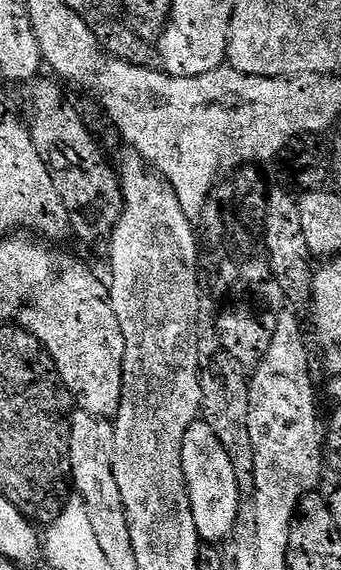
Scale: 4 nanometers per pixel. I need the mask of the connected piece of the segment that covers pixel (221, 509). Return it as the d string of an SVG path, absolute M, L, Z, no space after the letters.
M197 420L189 427L184 438L184 449L181 450L181 460L199 539L216 544L229 540L244 497L238 489L232 458L228 458L228 450L224 450L223 443L206 421Z

